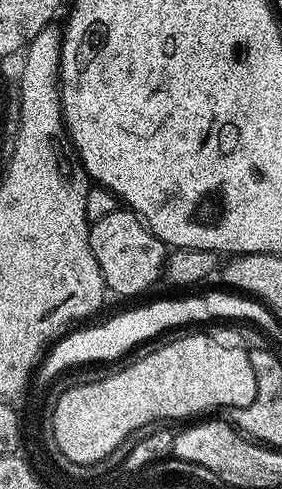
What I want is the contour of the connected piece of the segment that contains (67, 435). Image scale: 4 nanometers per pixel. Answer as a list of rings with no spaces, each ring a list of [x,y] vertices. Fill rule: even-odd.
[[[192,333],[189,337],[181,337],[169,345],[161,345],[161,349],[149,353],[149,357],[141,357],[141,361],[128,362],[109,377],[98,379],[93,384],[77,385],[68,392],[60,393],[52,413],[52,429],[61,453],[69,461],[97,463],[103,458],[115,455],[134,431],[139,431],[158,419],[190,420],[192,417],[214,412],[211,411],[214,407],[238,409],[249,405],[256,393],[257,381],[253,377],[253,365],[249,365],[249,357],[244,348],[218,343],[211,335]]]

